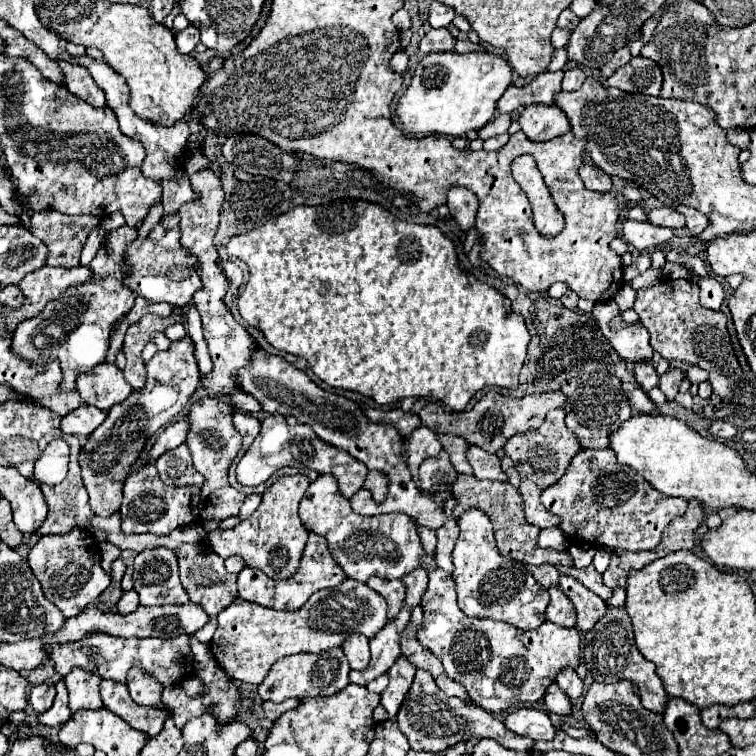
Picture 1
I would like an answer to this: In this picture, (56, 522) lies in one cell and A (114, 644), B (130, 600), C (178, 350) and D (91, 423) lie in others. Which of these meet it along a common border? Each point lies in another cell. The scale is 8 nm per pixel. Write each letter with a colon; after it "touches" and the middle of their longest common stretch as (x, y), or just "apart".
A: apart
B: apart
C: touches (82, 479)
D: touches (74, 436)

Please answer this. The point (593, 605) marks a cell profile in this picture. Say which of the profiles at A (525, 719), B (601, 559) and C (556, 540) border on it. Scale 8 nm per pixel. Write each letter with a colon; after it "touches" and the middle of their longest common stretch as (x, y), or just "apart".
A: apart
B: apart
C: apart

